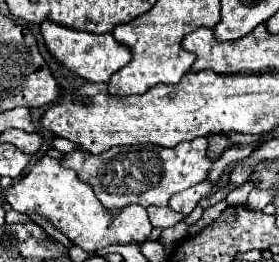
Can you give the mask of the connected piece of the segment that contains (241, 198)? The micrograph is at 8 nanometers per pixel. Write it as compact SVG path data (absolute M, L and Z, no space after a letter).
M247 181L246 183L242 184L240 187L235 188L232 190L226 197L226 202L228 206L234 205L244 205L247 201L247 197L254 188L254 183L251 181Z

